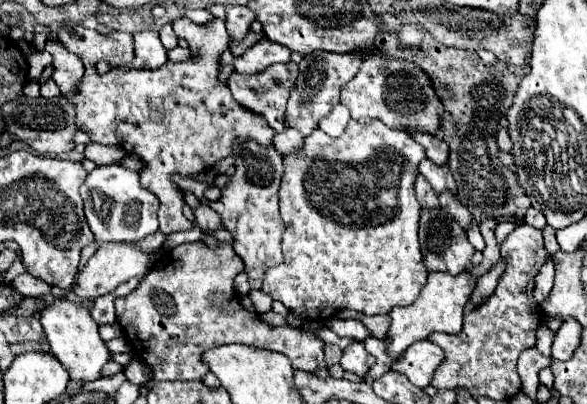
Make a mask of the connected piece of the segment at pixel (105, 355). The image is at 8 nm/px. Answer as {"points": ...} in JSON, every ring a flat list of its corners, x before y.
{"points":[[56,299,40,313,40,323,44,327,46,339,50,343,52,355,66,367,72,381,90,383,102,379,102,367,112,361,110,349,98,335,98,325,90,317,90,311,82,305,76,305,68,299]]}

